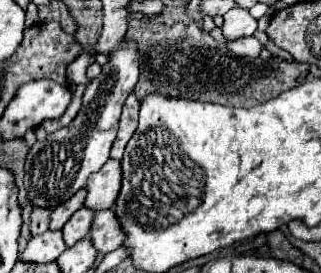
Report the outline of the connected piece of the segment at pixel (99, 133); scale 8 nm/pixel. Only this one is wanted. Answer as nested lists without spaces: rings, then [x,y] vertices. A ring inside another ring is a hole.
[[[124,44],[114,52],[108,64],[102,66],[102,74],[88,84],[84,92],[84,106],[68,128],[50,134],[44,142],[36,142],[26,156],[24,186],[28,200],[38,208],[56,208],[86,186],[90,174],[98,172],[110,158],[110,148],[118,130],[118,116],[126,96],[138,82],[138,52],[134,44]]]

